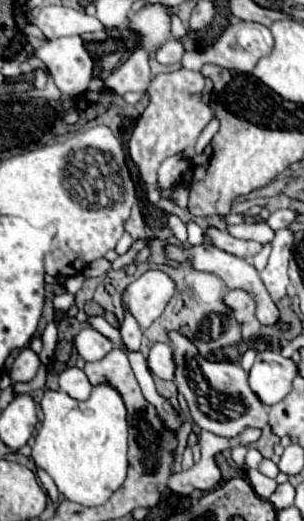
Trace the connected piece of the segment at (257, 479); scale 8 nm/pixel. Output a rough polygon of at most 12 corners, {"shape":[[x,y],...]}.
{"shape":[[248,470],[254,492],[270,496],[278,486],[272,478],[258,470]]}

